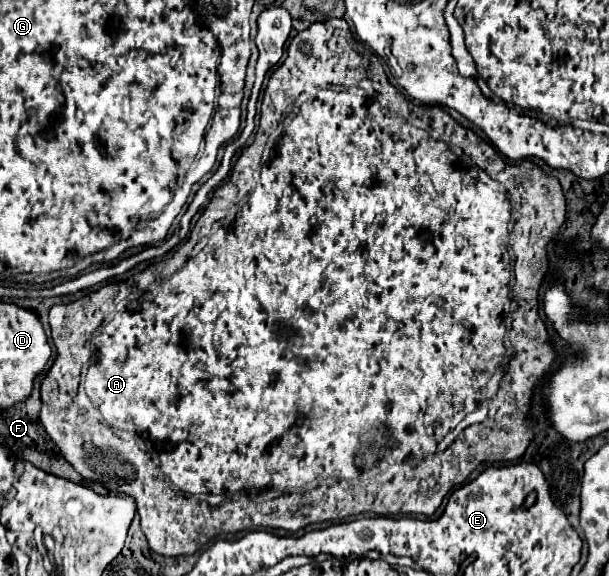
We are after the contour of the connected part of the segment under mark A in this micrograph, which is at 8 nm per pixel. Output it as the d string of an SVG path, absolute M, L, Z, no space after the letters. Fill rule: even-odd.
M327 19L327 21L317 21L313 23L309 29L297 33L287 49L287 59L283 61L281 67L275 69L275 73L269 79L269 85L265 89L263 101L261 101L261 125L255 133L255 139L249 147L243 147L237 163L233 165L233 173L229 177L229 181L225 185L221 185L211 201L205 205L203 215L199 217L197 225L193 227L193 231L189 233L189 237L183 241L183 245L179 245L179 249L175 249L175 253L171 257L161 259L159 263L153 263L151 267L147 267L143 273L133 275L129 281L125 283L107 283L103 285L103 289L91 291L89 295L81 297L79 301L67 303L67 305L53 305L49 311L49 325L51 325L51 339L53 345L57 347L57 357L51 365L51 369L43 375L41 379L41 401L43 401L43 411L39 415L39 421L43 423L47 435L53 439L53 443L59 447L61 455L75 467L75 471L83 477L89 479L93 483L101 483L105 485L109 491L113 493L125 493L131 495L137 503L137 513L141 517L141 529L149 541L149 547L159 553L159 555L171 555L171 557L179 557L179 555L193 555L195 551L199 551L203 545L207 545L209 541L213 541L217 535L227 535L227 533L239 533L239 531L251 531L251 529L285 529L285 531L299 531L311 523L323 523L323 521L337 521L337 519L345 519L351 515L361 515L361 513L374 513L375 515L426 515L432 516L439 505L443 503L445 495L463 485L463 481L469 477L471 471L477 469L479 463L493 463L493 461L513 461L519 459L527 445L533 439L533 431L529 429L529 421L525 419L529 415L529 403L531 403L531 395L535 385L539 385L539 381L543 377L549 375L549 367L553 363L553 347L547 341L547 327L541 321L539 313L537 313L537 291L539 285L547 273L547 247L551 243L549 235L557 233L557 229L563 225L565 221L565 197L561 191L561 185L555 177L545 175L537 165L529 163L529 161L517 161L517 163L505 163L505 159L485 141L481 139L477 133L469 128L463 127L456 122L444 109L437 106L421 107L425 111L417 113L417 105L409 103L389 81L387 75L383 71L383 67L377 63L377 57L371 55L369 51L359 49L359 41L355 41L353 33L349 31L349 25L345 19ZM489 175L493 179L497 179L499 183L505 185L507 193L503 187L495 187L489 183ZM545 221L553 221L553 225L557 225L557 229L547 229ZM507 241L511 251L515 253L515 263L513 263L513 271L515 271L515 283L509 291L509 279L511 279L511 259L507 253ZM511 295L513 301L517 301L517 309L513 311L513 327L509 333L509 341L513 347L511 353L511 363L507 365L499 391L497 395L491 399L489 403L489 415L487 401L485 399L485 385L489 381L489 373L495 373L495 369L501 365L503 355L505 355L505 347L503 347L503 337L507 333L507 329L503 327L503 317L509 311L511 305Z

